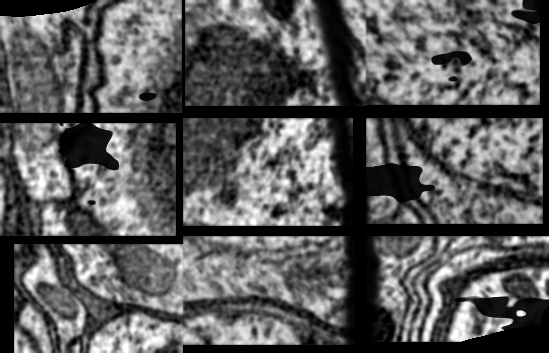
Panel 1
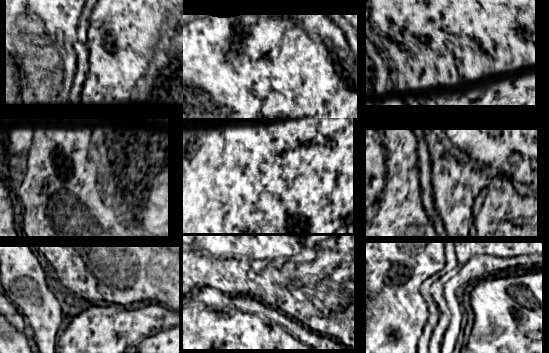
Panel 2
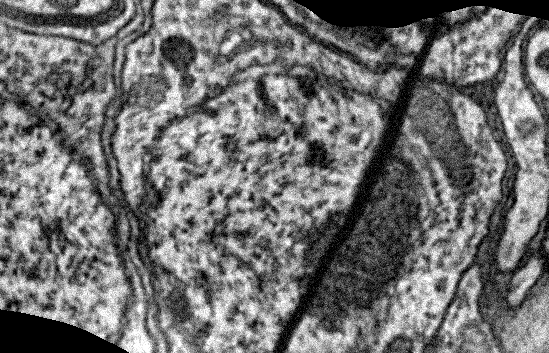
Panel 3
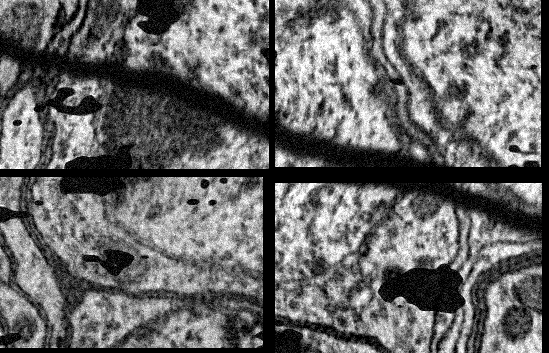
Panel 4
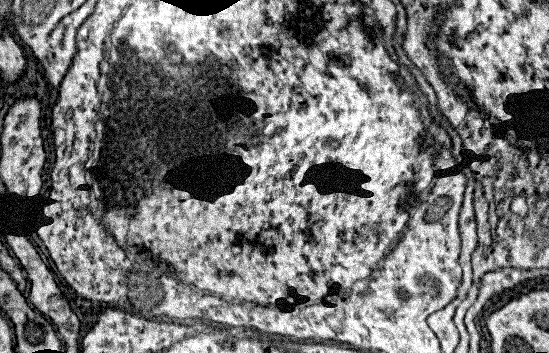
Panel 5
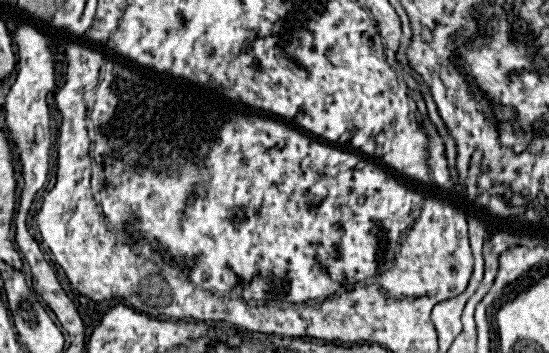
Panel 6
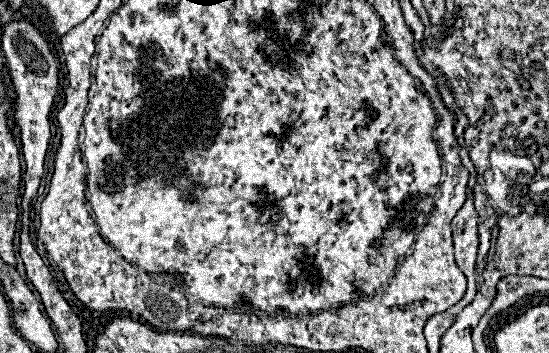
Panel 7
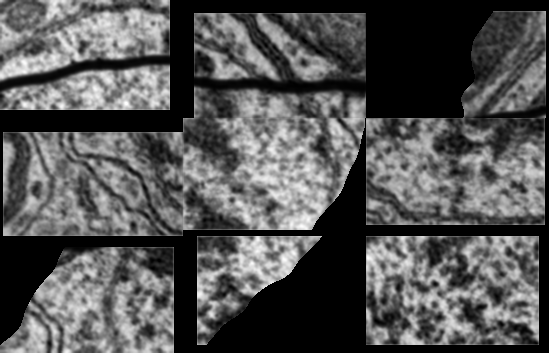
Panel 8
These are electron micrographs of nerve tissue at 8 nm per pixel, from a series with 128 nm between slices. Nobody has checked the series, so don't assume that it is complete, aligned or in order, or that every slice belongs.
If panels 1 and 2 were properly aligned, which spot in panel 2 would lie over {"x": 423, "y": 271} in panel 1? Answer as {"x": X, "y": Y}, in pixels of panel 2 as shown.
{"x": 436, "y": 276}

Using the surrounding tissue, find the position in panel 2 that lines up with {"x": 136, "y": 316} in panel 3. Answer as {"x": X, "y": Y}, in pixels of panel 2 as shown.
{"x": 372, "y": 3}

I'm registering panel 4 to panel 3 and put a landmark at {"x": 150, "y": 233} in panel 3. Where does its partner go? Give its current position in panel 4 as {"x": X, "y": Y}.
{"x": 375, "y": 108}

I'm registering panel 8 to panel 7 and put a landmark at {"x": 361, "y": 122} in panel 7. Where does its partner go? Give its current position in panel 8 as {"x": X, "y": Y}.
{"x": 446, "y": 142}

